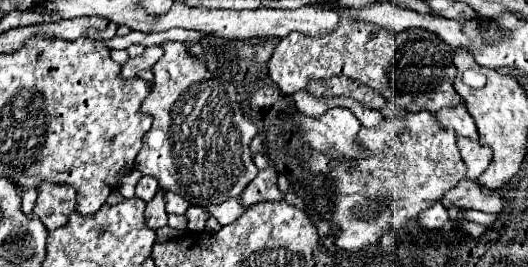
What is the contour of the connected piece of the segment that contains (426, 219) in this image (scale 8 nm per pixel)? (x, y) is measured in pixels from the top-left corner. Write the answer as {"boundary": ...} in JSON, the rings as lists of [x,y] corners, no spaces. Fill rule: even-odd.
{"boundary":[[[435,202],[435,206],[431,206],[431,210],[425,210],[425,212],[423,212],[423,214],[419,214],[419,218],[417,218],[419,226],[429,228],[429,230],[443,228],[447,220],[449,220],[447,208],[443,208],[443,204],[441,204],[441,202]]]}

